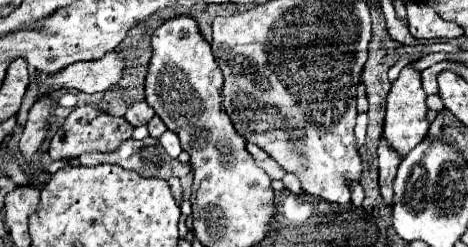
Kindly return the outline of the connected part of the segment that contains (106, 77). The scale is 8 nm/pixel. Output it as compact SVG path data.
M108 51L108 55L104 55L104 57L100 57L100 59L72 63L72 65L68 65L66 69L62 69L62 71L58 71L58 73L52 73L52 75L44 75L44 73L40 73L40 75L34 79L34 83L30 83L28 89L26 89L22 107L20 107L20 111L18 111L18 121L20 121L22 125L26 123L28 109L32 107L32 103L34 103L42 93L50 93L50 91L60 89L60 87L68 87L68 89L76 89L76 91L84 91L84 93L106 91L108 87L116 85L116 83L122 79L122 75L124 75L124 67L126 67L126 57L124 57L120 51Z

